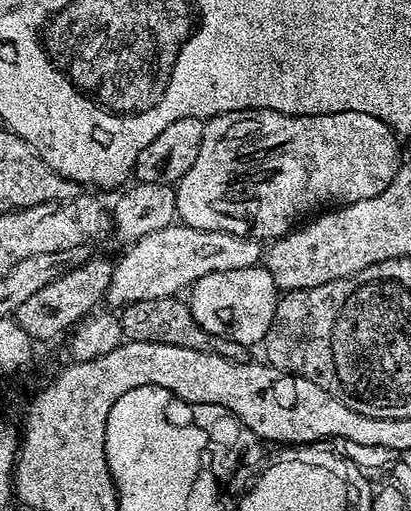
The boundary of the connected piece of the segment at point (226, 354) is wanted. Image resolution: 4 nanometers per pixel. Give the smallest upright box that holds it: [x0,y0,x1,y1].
[118,296,250,362]

